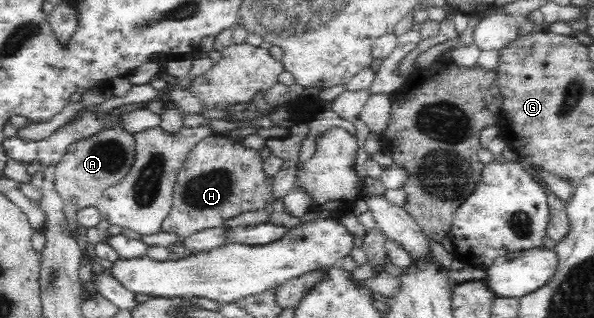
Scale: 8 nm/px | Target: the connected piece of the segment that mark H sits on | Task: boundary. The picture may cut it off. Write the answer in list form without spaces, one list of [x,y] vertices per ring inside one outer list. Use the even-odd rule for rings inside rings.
[[[211,135],[190,149],[186,158],[176,174],[176,186],[169,215],[162,221],[164,232],[174,232],[183,239],[198,231],[220,227],[224,220],[234,218],[243,212],[264,209],[272,202],[271,190],[274,178],[266,176],[259,152],[246,148],[240,140],[234,142],[228,136]]]

